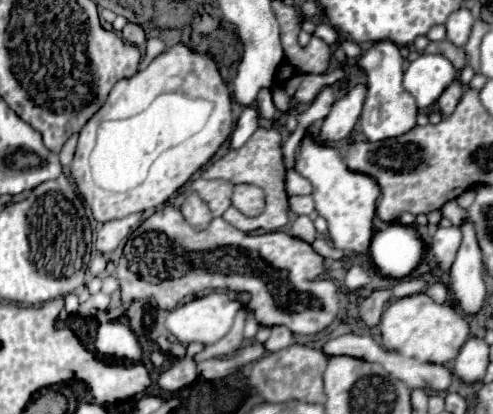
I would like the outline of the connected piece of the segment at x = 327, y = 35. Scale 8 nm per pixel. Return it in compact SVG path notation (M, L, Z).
M328 23L318 24L313 35L322 39L326 44L336 44L336 42L338 42L338 32L336 32L336 28Z

